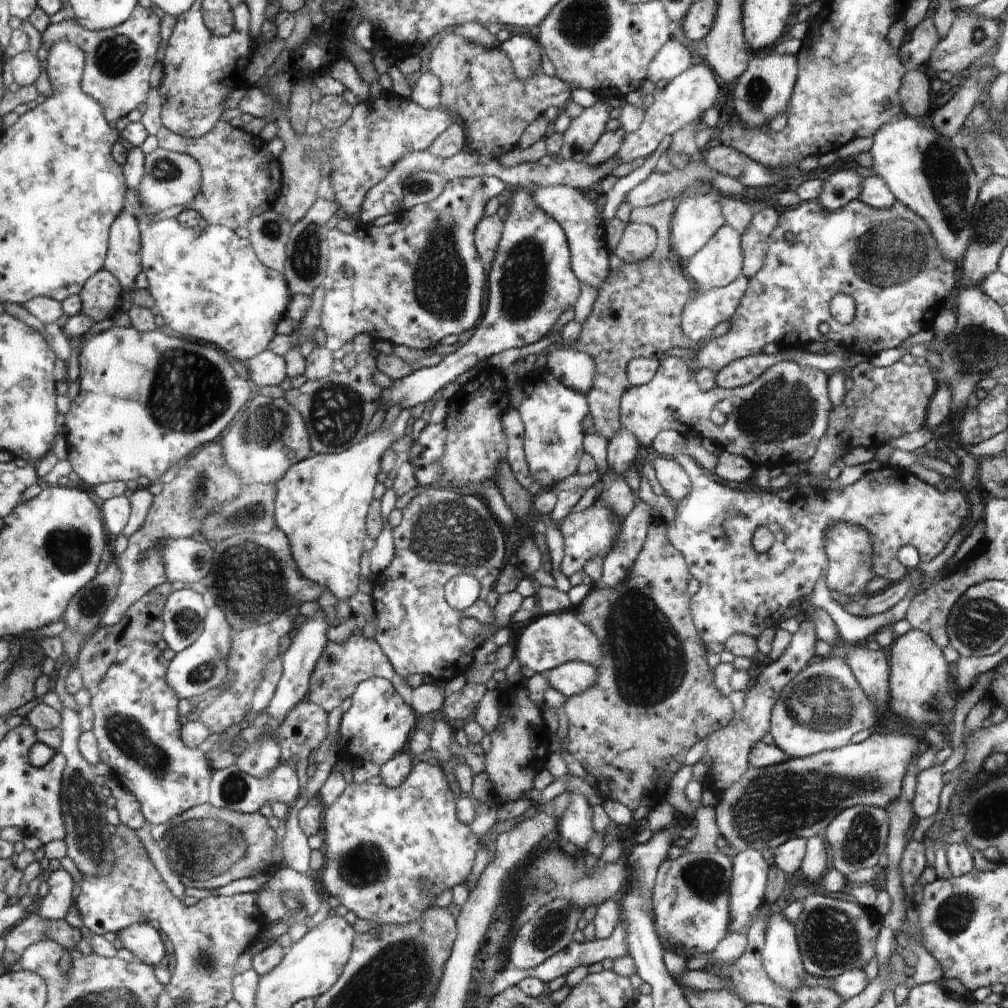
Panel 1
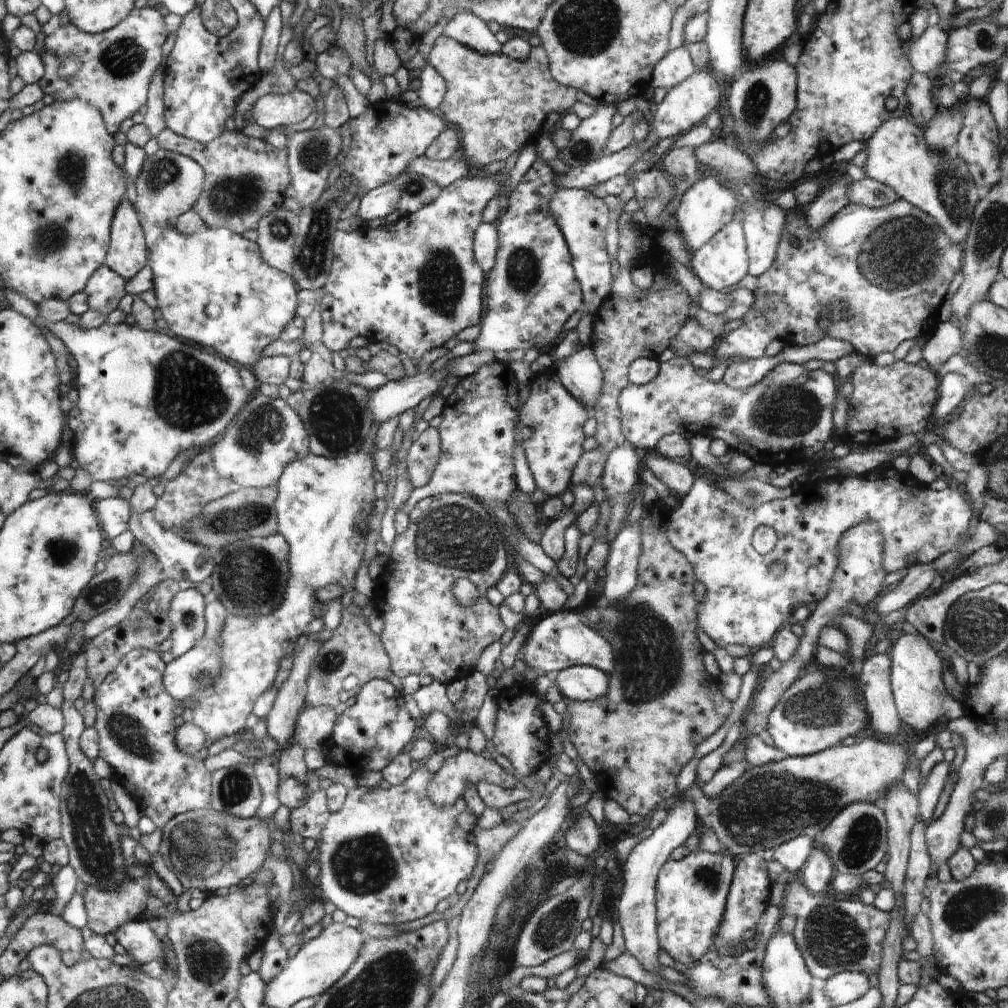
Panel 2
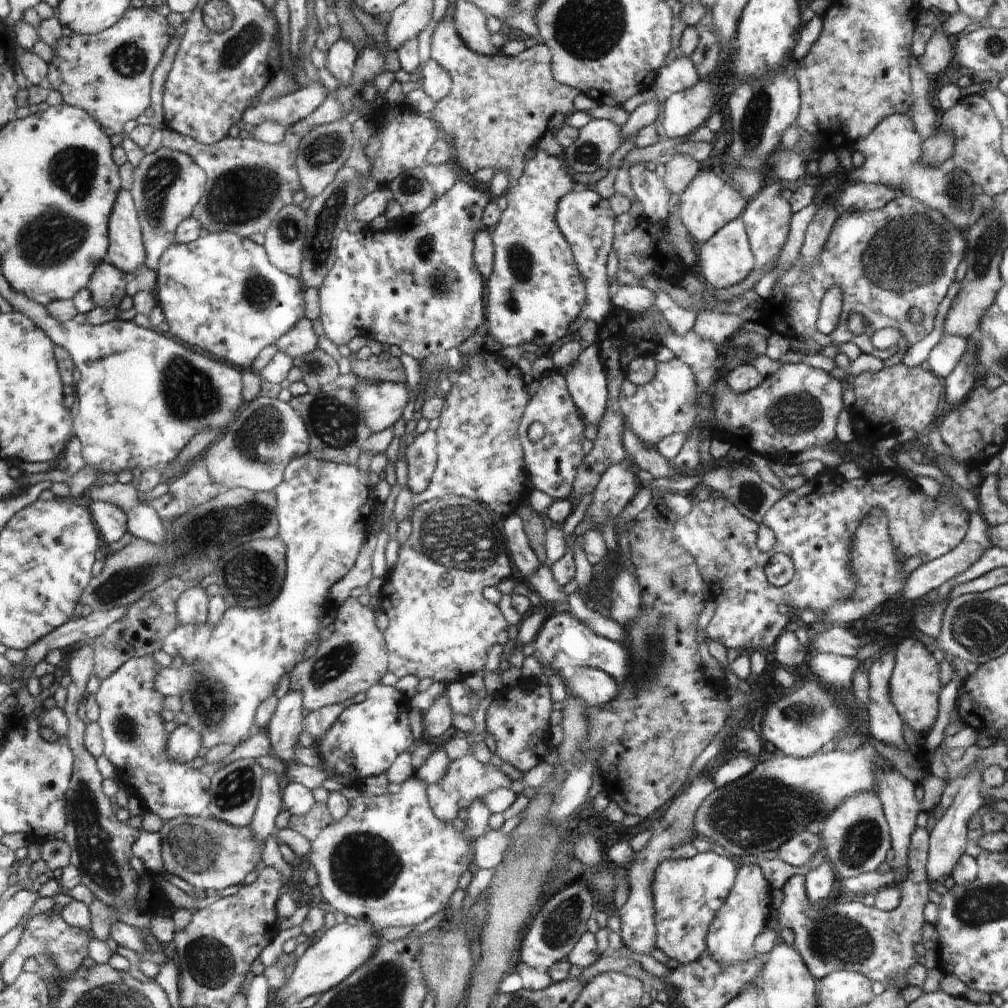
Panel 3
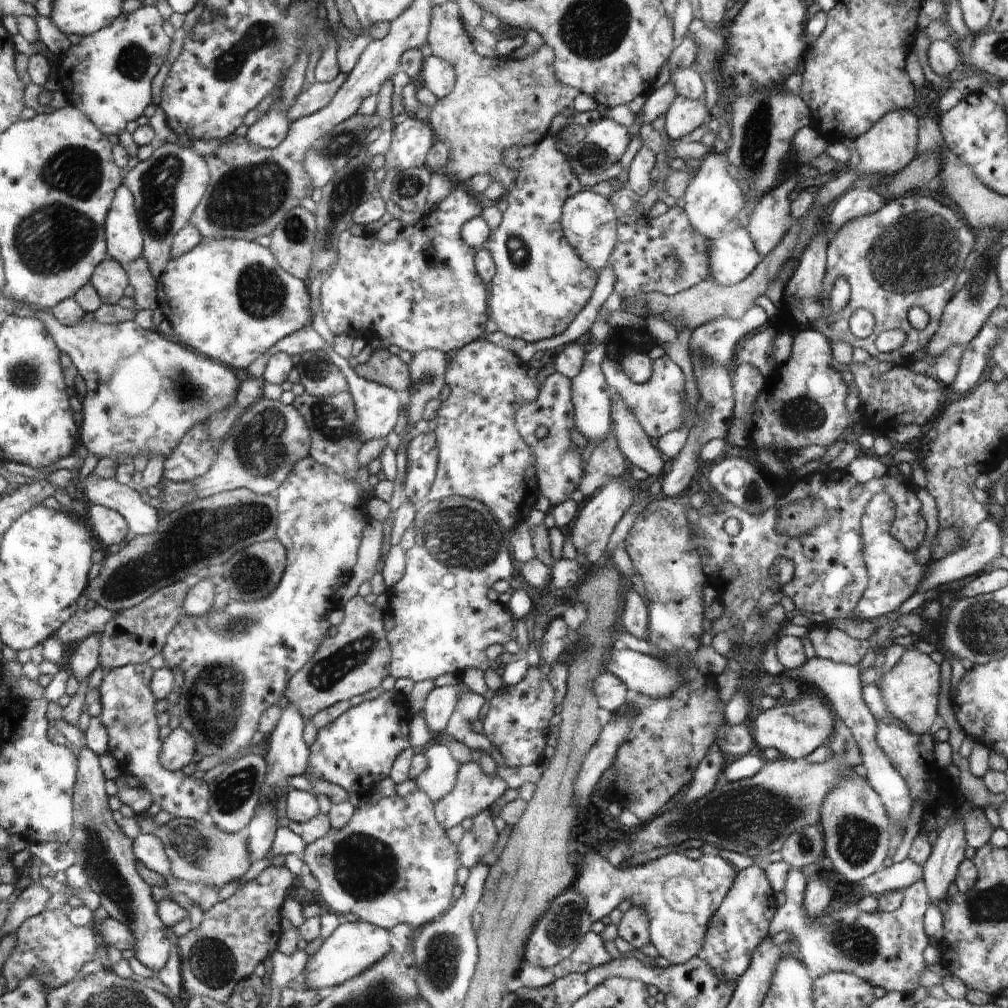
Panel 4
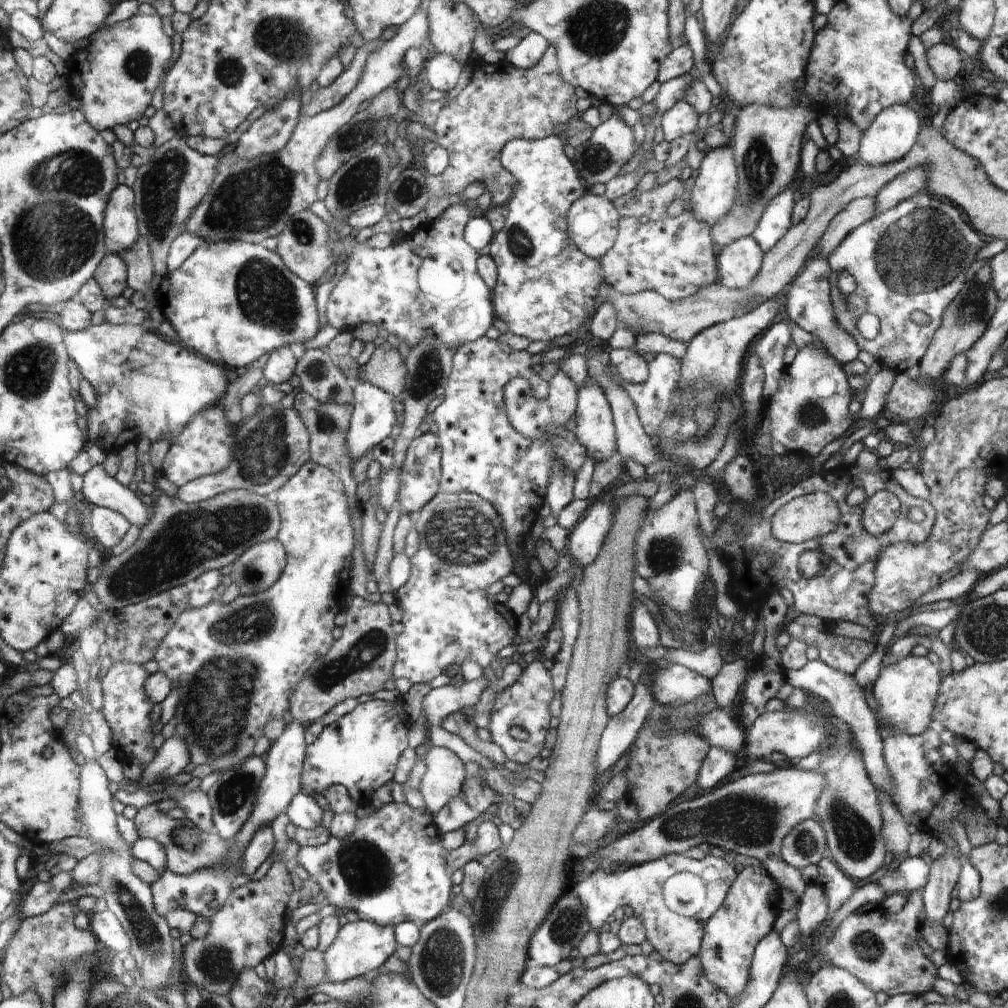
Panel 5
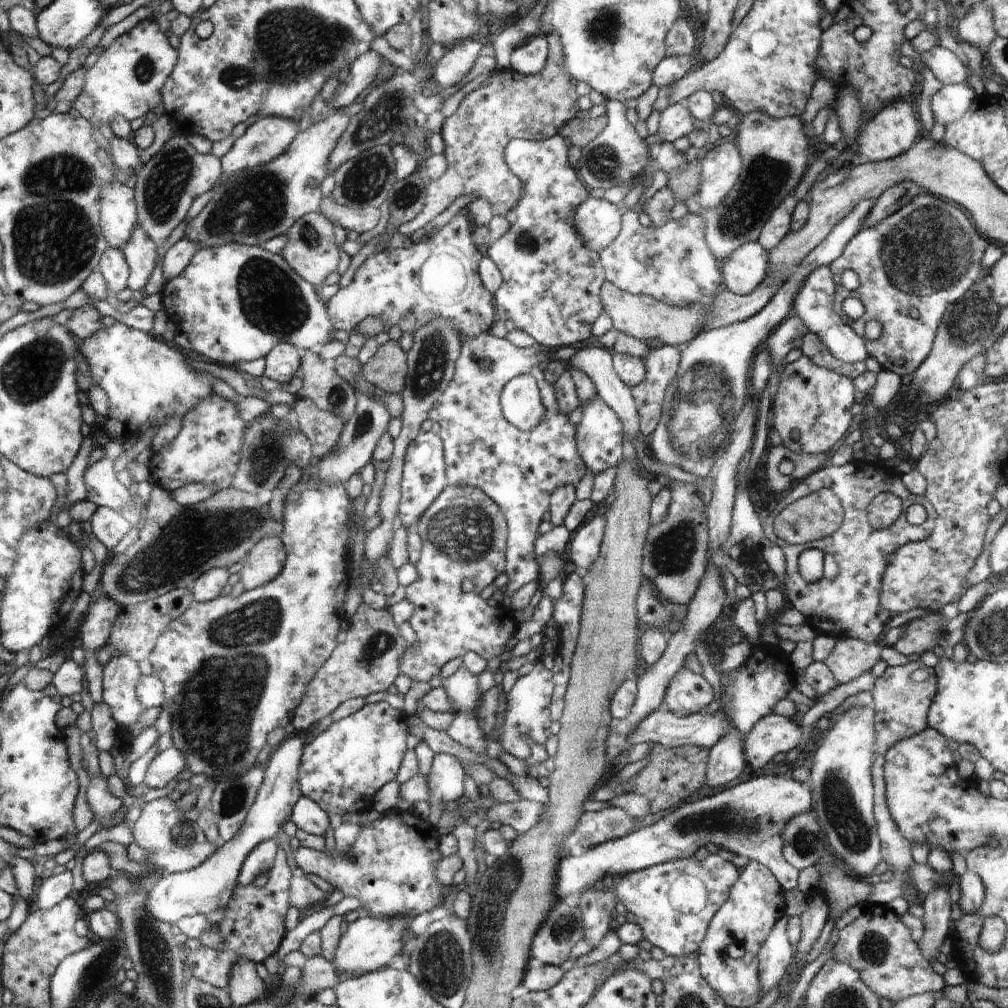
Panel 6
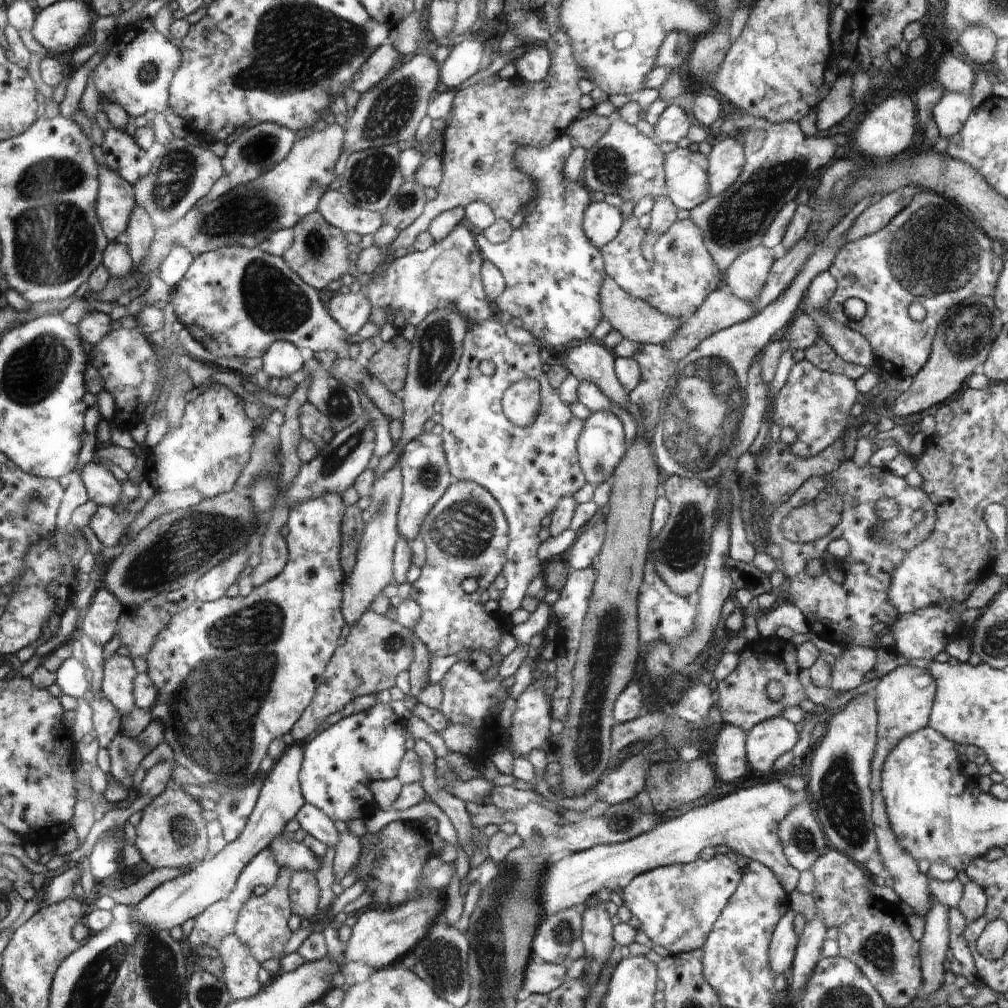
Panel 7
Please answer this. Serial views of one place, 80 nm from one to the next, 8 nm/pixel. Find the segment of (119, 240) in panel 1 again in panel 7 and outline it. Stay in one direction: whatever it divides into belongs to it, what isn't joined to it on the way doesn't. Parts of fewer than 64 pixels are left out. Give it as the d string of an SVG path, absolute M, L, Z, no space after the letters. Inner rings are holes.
M104 162L99 170L100 214L99 222L104 222L104 235L110 242L123 240L128 229L130 214L136 208L134 187L107 167Z

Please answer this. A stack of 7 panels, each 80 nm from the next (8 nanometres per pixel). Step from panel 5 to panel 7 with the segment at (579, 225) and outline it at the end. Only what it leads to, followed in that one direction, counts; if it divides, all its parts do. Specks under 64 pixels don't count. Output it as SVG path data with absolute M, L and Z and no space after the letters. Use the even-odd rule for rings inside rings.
M590 202L584 210L582 228L595 248L601 250L618 236L624 220L620 208L604 202Z

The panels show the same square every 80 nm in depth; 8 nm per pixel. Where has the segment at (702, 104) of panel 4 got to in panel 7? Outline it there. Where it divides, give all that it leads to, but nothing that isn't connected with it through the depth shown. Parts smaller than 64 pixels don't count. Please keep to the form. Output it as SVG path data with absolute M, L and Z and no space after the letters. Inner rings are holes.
M672 103L666 106L666 110L654 126L655 140L677 144L688 135L691 119L689 111L679 105Z

